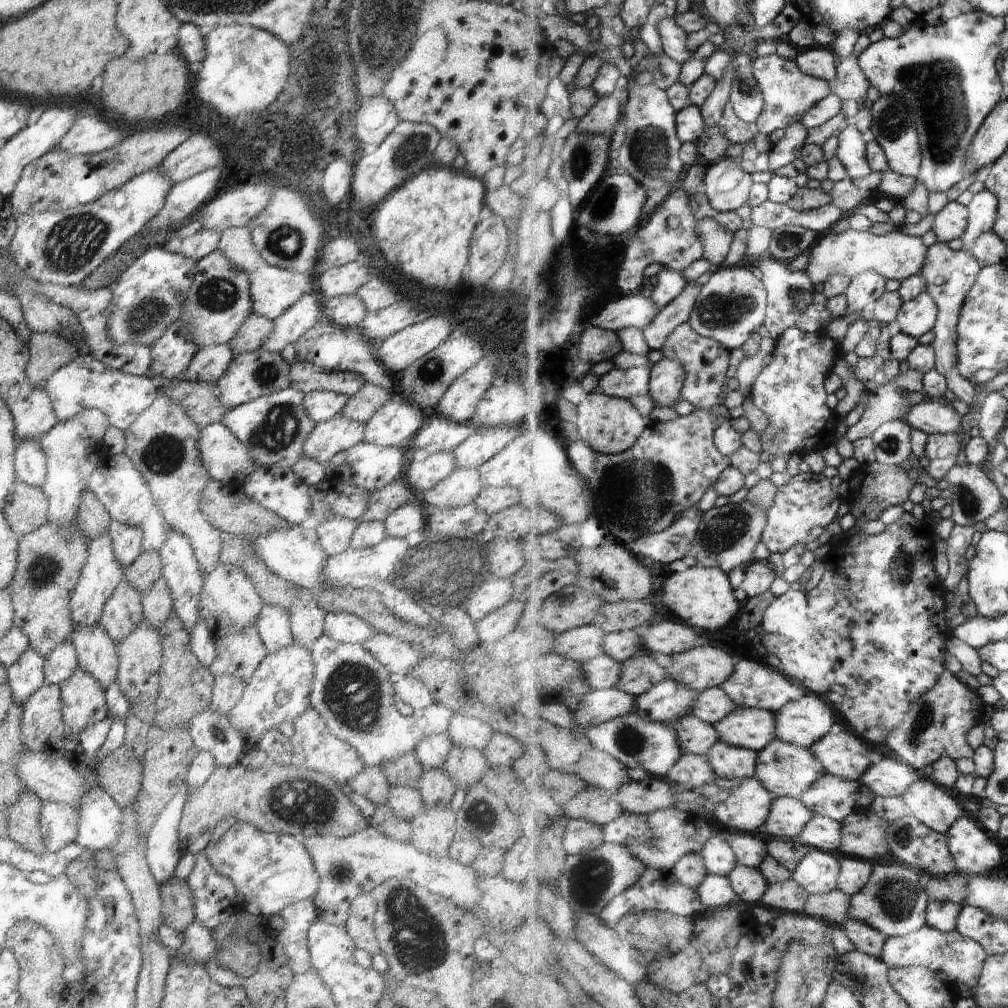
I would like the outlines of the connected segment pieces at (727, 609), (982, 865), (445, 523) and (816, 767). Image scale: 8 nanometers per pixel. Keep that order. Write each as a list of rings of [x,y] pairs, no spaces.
[[[720,567],[690,568],[684,574],[672,574],[666,580],[664,602],[674,614],[678,614],[684,623],[704,630],[720,630],[730,624],[734,616],[740,616],[744,604],[738,602],[730,576]]]
[[[961,818],[948,834],[960,873],[988,875],[1004,860],[1000,846],[978,822],[970,818]]]
[[[474,504],[454,509],[431,510],[426,517],[426,529],[430,535],[439,532],[440,538],[447,536],[465,537],[478,534],[488,514],[483,514]]]
[[[778,737],[768,749],[761,752],[757,777],[778,797],[804,796],[813,784],[826,773],[822,761],[812,750],[796,746]]]

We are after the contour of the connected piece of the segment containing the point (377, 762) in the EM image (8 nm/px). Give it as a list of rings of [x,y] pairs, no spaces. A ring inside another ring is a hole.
[[[322,634],[312,642],[309,648],[314,664],[314,679],[312,682],[311,706],[322,716],[328,730],[338,738],[348,742],[358,750],[364,766],[386,766],[386,762],[398,762],[400,756],[416,749],[416,744],[430,734],[446,734],[453,711],[446,706],[433,703],[430,707],[415,711],[411,716],[403,716],[395,706],[395,692],[390,682],[391,673],[370,654],[362,643],[340,643],[330,636]]]

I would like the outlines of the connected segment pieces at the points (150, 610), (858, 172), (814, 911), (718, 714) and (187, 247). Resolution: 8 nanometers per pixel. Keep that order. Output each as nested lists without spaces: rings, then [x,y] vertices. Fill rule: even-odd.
[[[160,576],[150,590],[141,593],[141,606],[145,622],[160,630],[173,611],[172,596],[166,578]]]
[[[850,125],[842,132],[838,157],[854,182],[873,172],[869,164],[868,144],[858,126]]]
[[[839,888],[830,893],[812,894],[807,904],[806,913],[816,918],[824,918],[834,922],[835,926],[843,927],[850,919],[853,897]],[[838,922],[838,924],[836,924]]]
[[[714,687],[701,692],[693,714],[707,723],[716,725],[729,717],[738,707],[737,702],[724,688]]]
[[[200,230],[184,239],[178,238],[178,235],[174,234],[164,244],[164,247],[170,252],[200,261],[217,250],[222,233],[220,230],[218,232],[216,230]]]

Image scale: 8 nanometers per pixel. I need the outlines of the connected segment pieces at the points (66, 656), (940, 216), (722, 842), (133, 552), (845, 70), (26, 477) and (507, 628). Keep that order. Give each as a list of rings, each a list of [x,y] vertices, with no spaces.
[[[69,639],[60,642],[45,657],[44,685],[54,684],[59,686],[60,682],[70,678],[77,667],[79,667],[78,658],[73,643]]]
[[[950,201],[942,211],[936,215],[933,222],[933,230],[939,241],[952,242],[952,240],[963,239],[969,230],[970,212],[969,206],[960,202]]]
[[[713,837],[703,850],[709,872],[729,877],[739,865],[733,846],[725,838]]]
[[[111,519],[109,534],[118,562],[124,566],[124,569],[128,568],[143,552],[144,530],[142,526]]]
[[[852,55],[840,60],[838,64],[838,79],[834,83],[834,93],[842,100],[860,102],[870,90],[870,80],[859,63],[859,58]]]
[[[38,440],[19,442],[14,452],[17,479],[29,486],[42,488],[46,482],[47,458]]]
[[[508,601],[504,606],[492,611],[486,618],[476,621],[476,632],[482,642],[492,642],[516,630],[523,611],[524,602]]]

